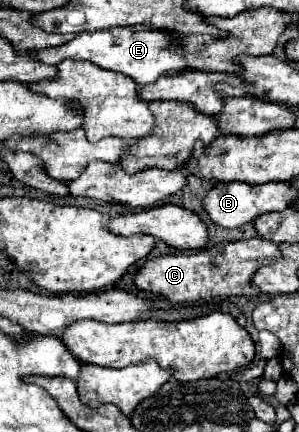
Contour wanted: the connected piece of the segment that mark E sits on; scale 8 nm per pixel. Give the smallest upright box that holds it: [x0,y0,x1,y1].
[32,25,188,85]

